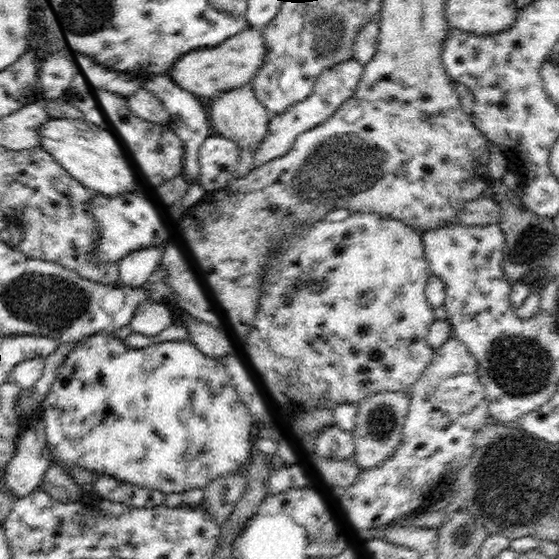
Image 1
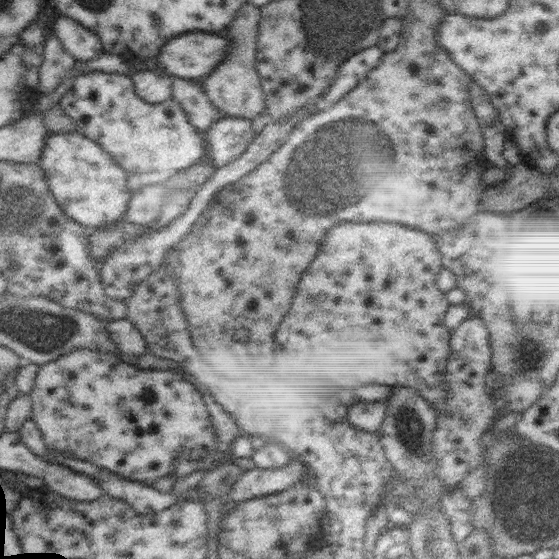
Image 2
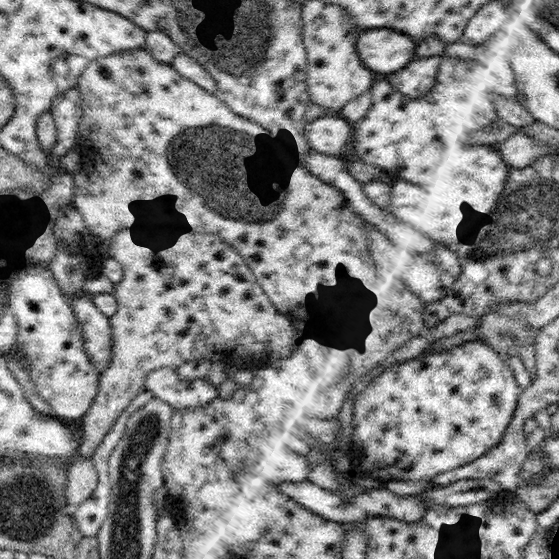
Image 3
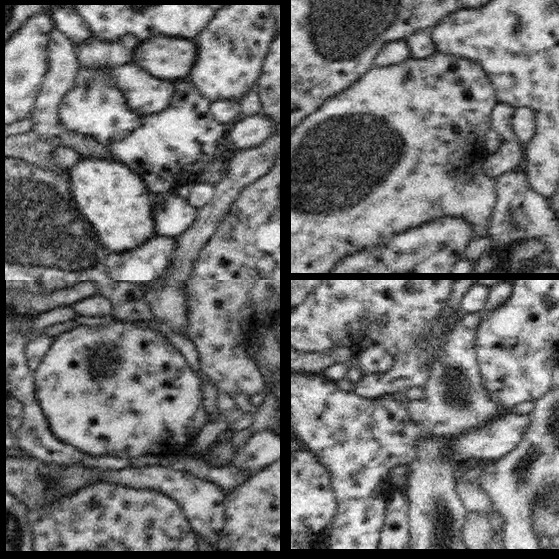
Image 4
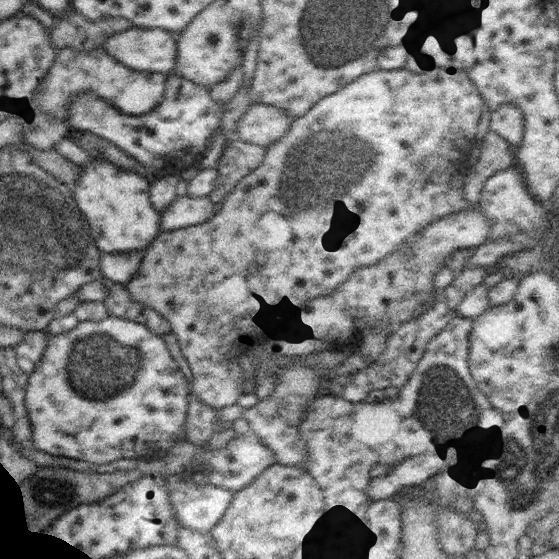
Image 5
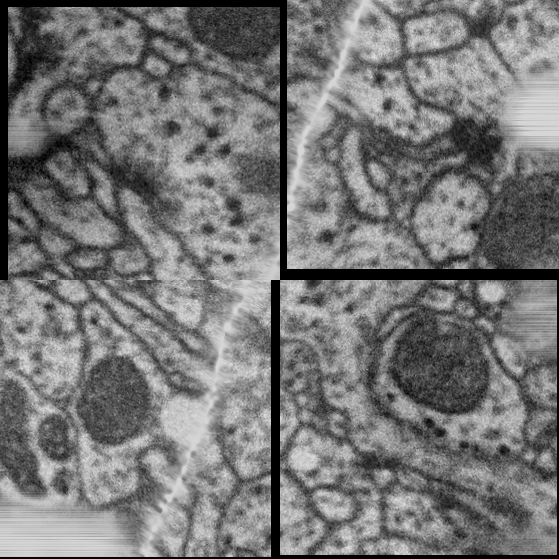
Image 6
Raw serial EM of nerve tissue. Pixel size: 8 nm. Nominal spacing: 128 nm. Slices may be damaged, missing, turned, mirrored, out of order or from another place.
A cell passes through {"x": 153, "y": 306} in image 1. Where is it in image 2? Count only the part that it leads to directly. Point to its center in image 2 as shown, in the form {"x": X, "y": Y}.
{"x": 123, "y": 333}

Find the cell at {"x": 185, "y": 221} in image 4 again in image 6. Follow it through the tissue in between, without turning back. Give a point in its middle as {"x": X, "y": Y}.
{"x": 365, "y": 199}

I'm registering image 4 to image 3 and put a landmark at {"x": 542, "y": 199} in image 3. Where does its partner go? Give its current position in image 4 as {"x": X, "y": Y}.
{"x": 25, "y": 203}

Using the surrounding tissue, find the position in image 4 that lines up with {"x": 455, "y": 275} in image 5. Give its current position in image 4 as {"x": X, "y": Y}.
{"x": 466, "y": 268}

